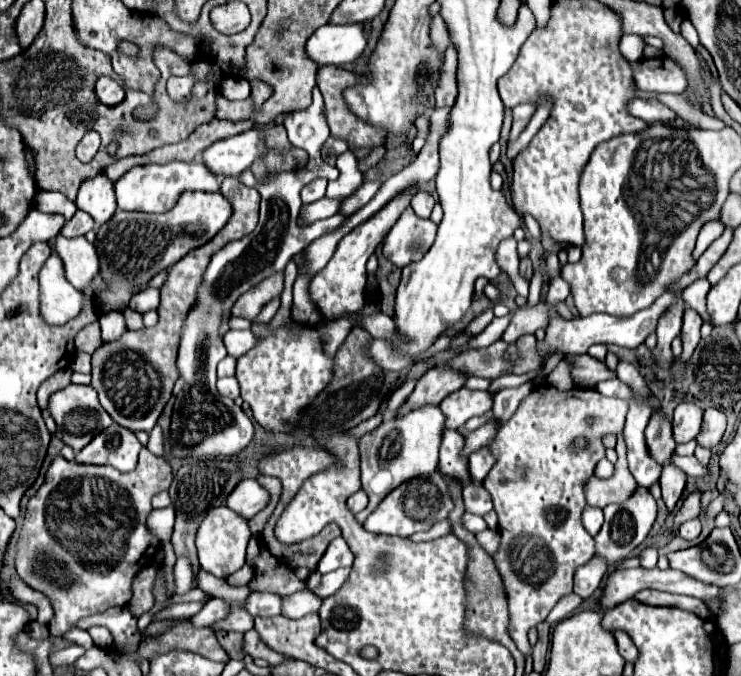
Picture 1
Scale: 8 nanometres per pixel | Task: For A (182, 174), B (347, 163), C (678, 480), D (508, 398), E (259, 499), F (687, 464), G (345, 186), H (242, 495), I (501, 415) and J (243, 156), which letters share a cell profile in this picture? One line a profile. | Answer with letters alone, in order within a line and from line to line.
A
B G
C
D I
E H
F
J

